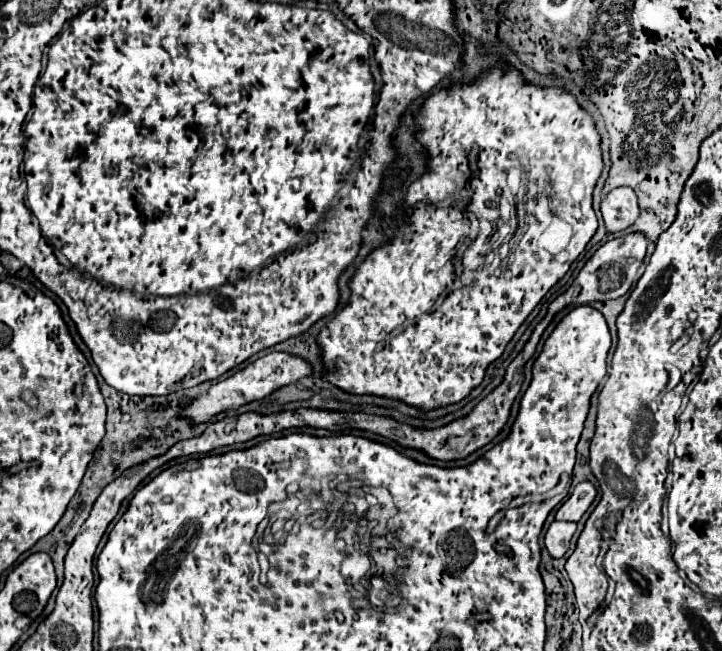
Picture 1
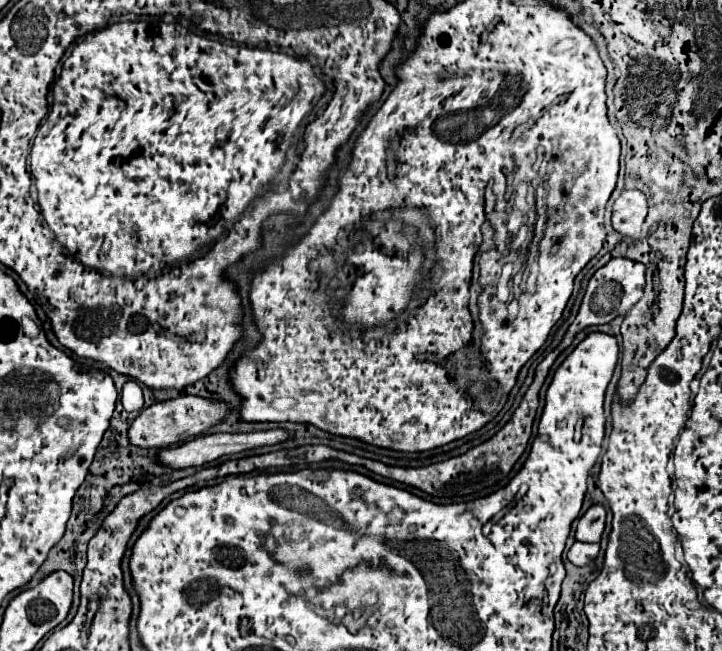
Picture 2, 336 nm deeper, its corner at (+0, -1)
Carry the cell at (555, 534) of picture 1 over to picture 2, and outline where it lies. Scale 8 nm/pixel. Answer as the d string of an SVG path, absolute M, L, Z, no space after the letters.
M575 541L571 551L569 551L569 561L577 567L583 567L583 565L589 565L591 561L595 561L595 557L599 555L599 545L597 543L581 543L581 541Z

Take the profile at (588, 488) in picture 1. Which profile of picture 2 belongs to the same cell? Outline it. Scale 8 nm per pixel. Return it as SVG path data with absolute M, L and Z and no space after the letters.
M591 505L585 515L579 519L575 537L583 543L599 543L601 535L605 531L605 519L607 511L603 505Z

